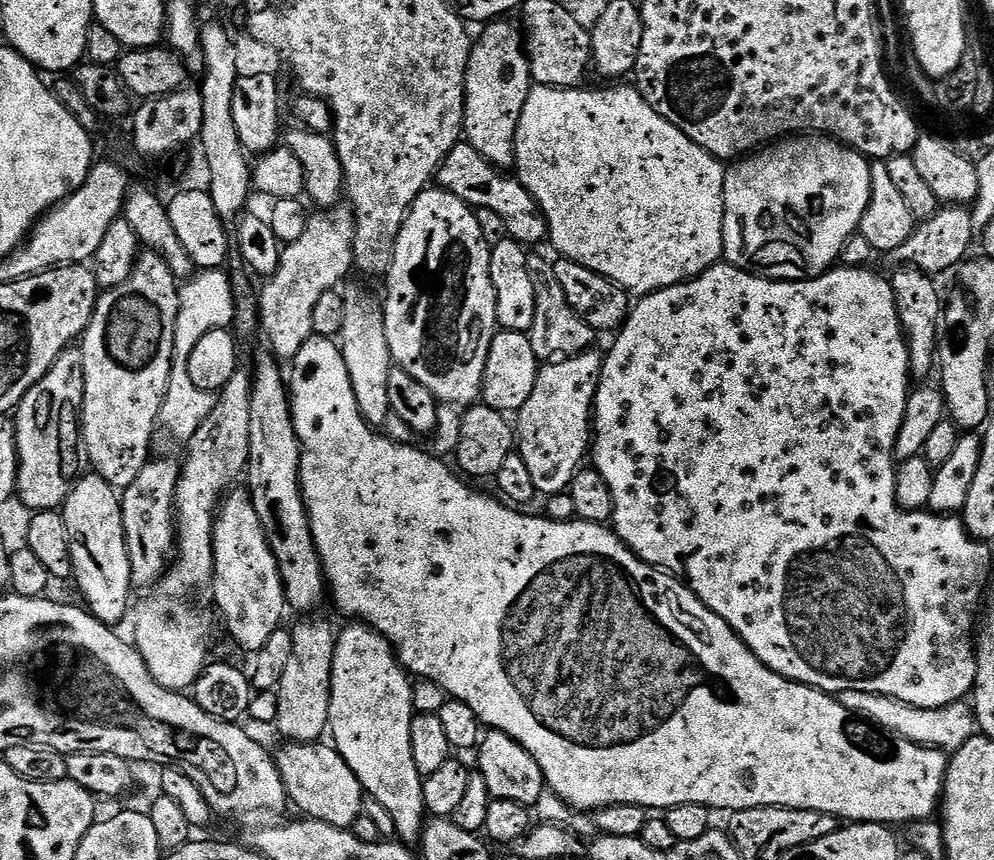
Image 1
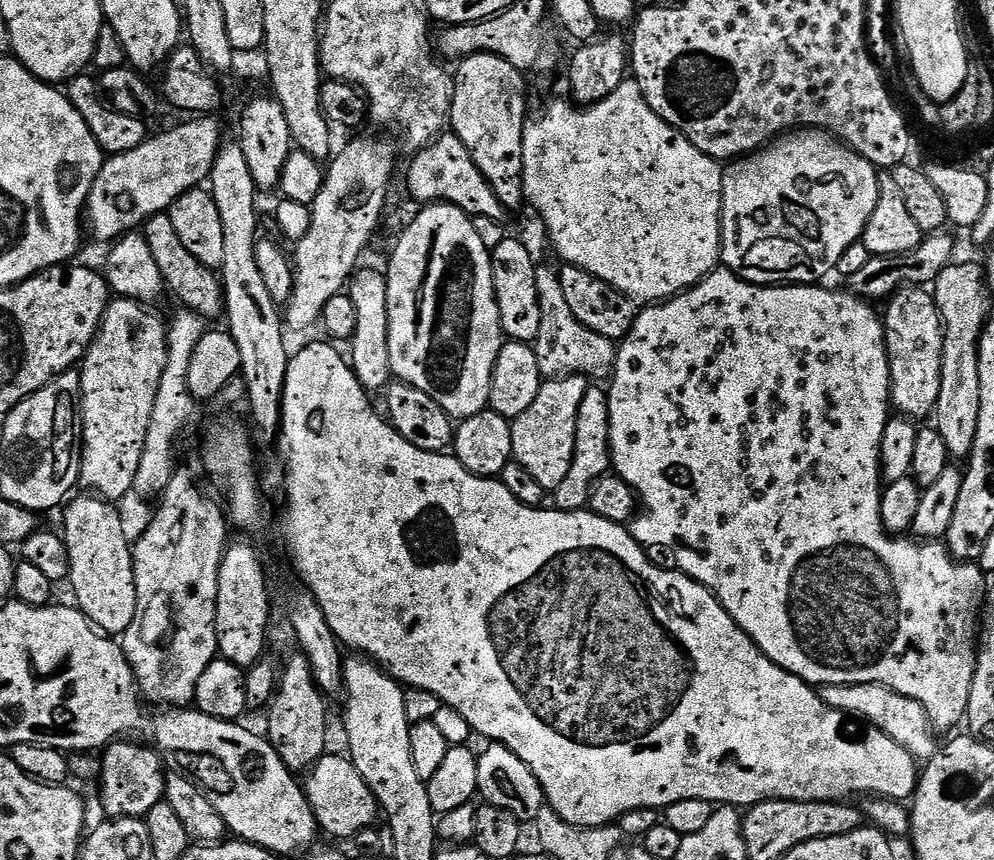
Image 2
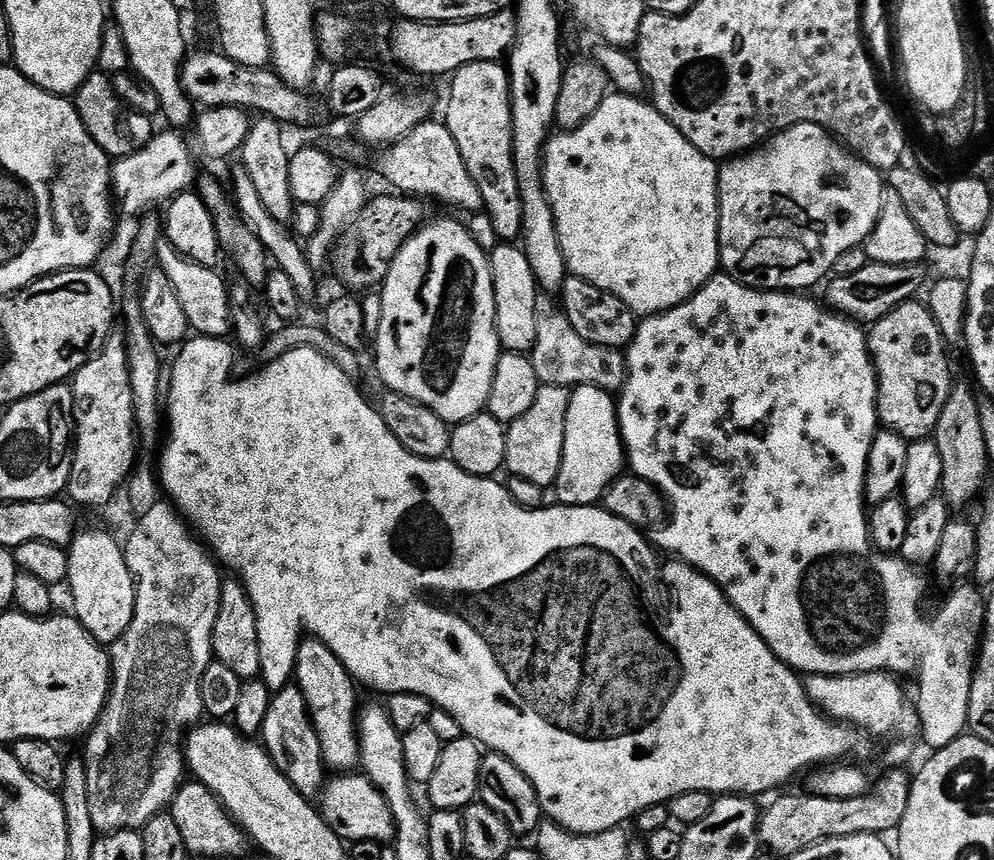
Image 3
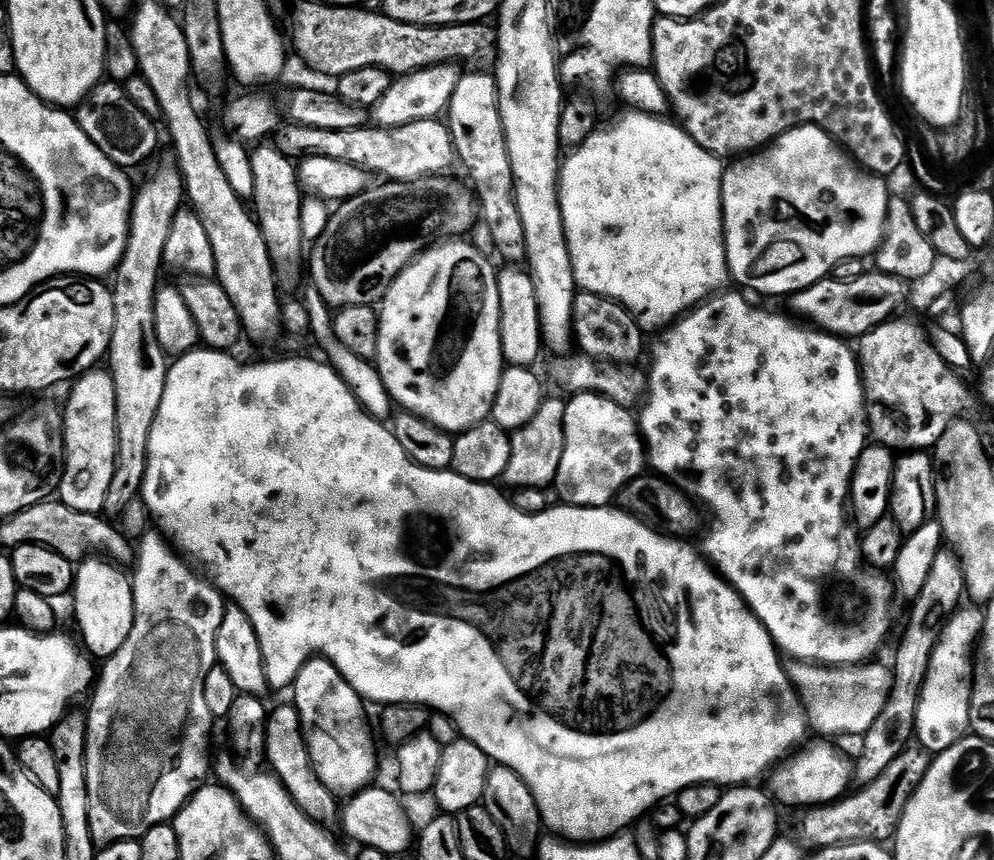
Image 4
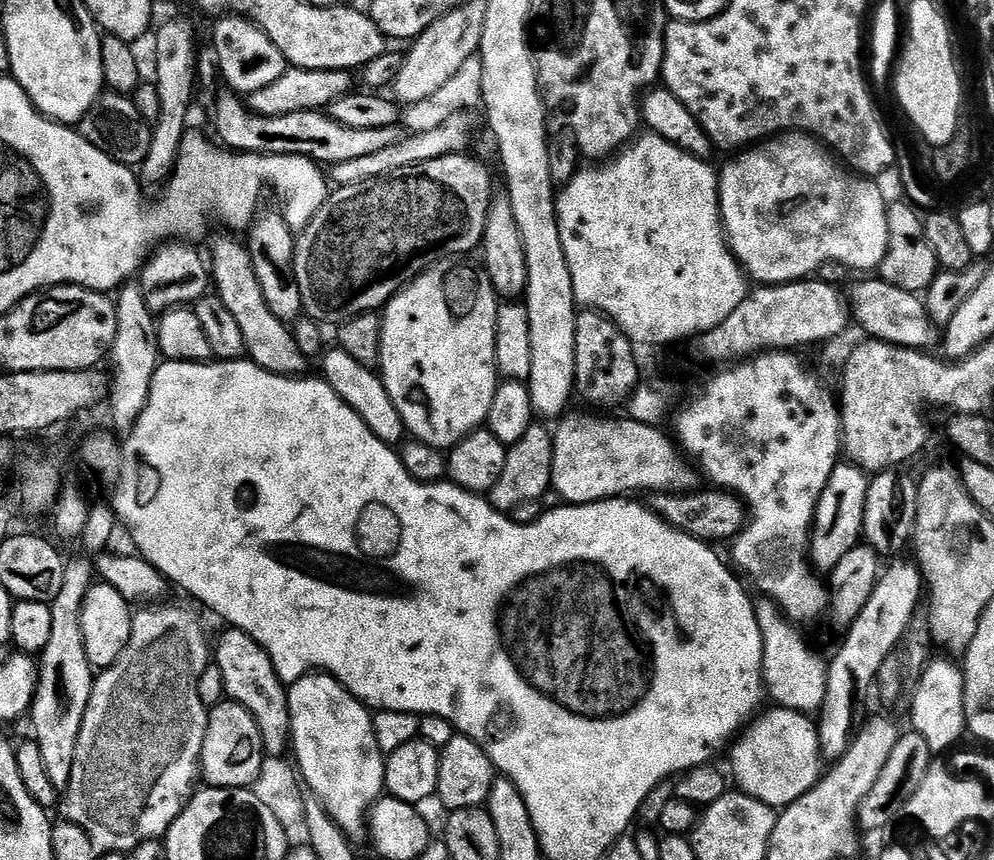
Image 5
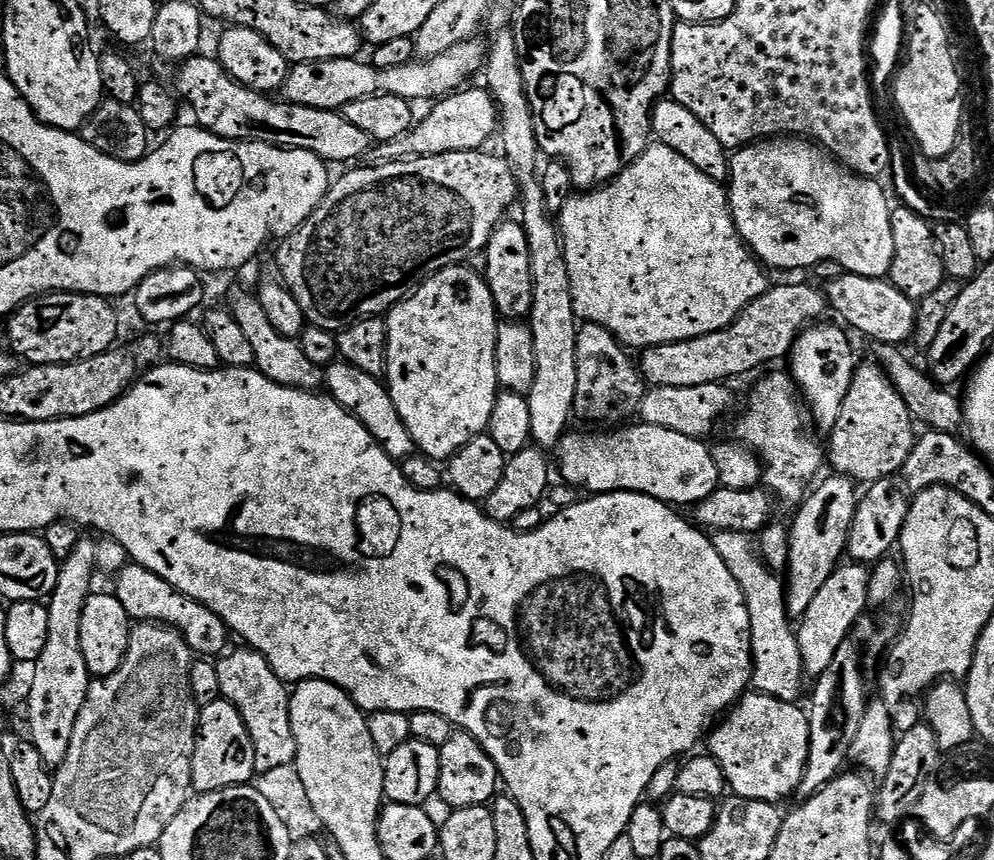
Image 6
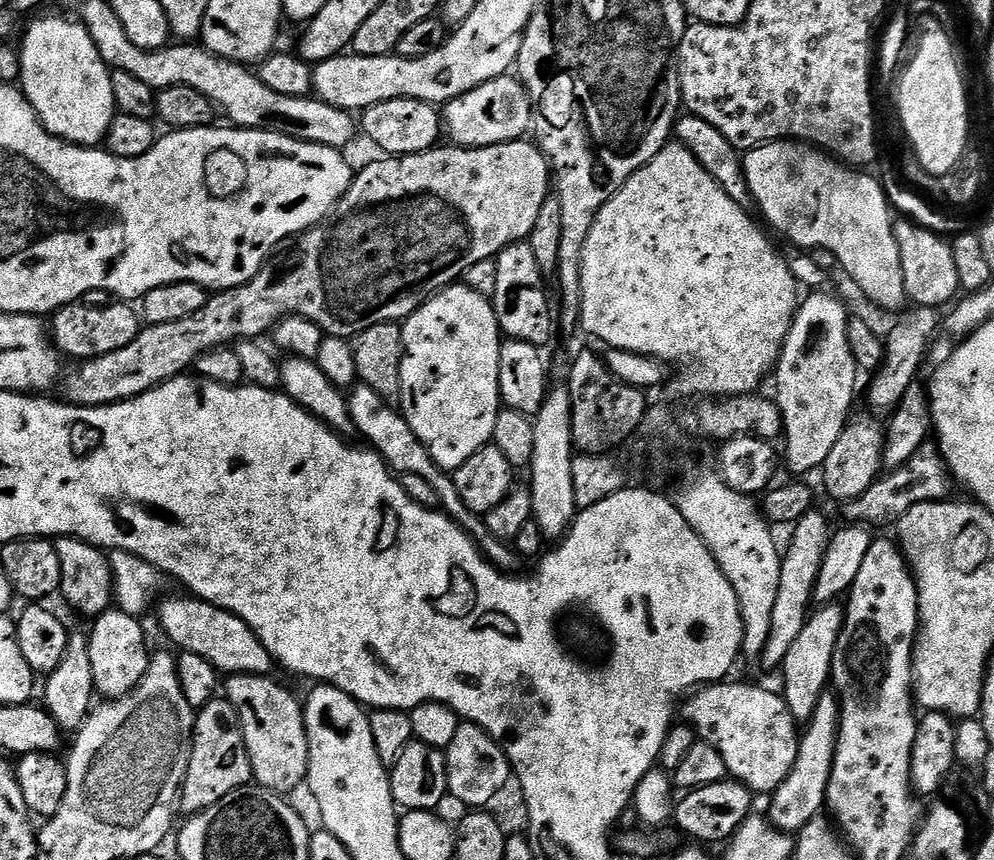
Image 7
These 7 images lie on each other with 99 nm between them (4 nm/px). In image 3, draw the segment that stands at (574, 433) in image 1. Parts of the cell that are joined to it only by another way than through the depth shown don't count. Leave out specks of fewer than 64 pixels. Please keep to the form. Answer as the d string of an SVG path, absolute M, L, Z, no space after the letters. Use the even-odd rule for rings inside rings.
M543 385L534 398L534 406L522 414L522 418L507 425L506 458L504 468L512 471L517 480L534 482L548 490L553 487L562 466L564 443L566 442L566 416L570 410L572 393L562 386Z

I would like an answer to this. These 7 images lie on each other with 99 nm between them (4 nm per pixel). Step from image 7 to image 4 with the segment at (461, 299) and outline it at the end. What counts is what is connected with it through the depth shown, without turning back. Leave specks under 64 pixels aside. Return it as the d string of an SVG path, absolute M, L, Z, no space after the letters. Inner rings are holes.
M463 239L438 243L421 253L402 274L396 276L396 280L390 286L387 295L385 295L378 308L380 333L378 334L378 350L376 351L374 363L380 372L386 390L401 409L412 412L416 416L421 416L423 420L436 424L442 431L449 434L465 432L467 428L473 428L476 424L481 424L483 420L491 417L500 379L506 367L504 351L502 350L502 338L500 337L500 302L502 293L498 279L498 268L497 265L492 265L492 262L489 257L483 256L471 242L465 242Z

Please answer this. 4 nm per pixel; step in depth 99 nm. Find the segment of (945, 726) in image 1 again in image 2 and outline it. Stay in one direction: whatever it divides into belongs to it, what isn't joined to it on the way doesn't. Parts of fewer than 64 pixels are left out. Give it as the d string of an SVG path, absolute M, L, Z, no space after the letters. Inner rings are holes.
M825 684L819 689L819 693L827 707L836 708L852 718L861 716L861 721L874 725L890 738L894 738L894 742L905 748L917 762L930 762L936 757L937 733L932 727L932 719L921 704L914 702L914 698L891 692L881 684Z

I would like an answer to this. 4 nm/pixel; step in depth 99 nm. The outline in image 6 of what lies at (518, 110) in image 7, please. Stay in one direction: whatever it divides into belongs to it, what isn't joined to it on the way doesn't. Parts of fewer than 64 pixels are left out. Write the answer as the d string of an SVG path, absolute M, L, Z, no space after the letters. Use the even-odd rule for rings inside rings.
M473 86L467 87L465 90L457 90L453 92L451 95L443 97L439 99L432 108L431 114L425 118L424 121L417 123L409 132L406 134L402 134L398 138L394 138L393 140L385 140L383 142L377 143L375 147L371 149L370 156L373 161L389 164L390 162L394 162L395 160L406 160L409 158L415 158L417 156L437 156L438 154L446 154L447 152L475 152L477 150L483 149L485 147L484 143L487 142L488 139L491 138L492 135L497 135L498 132L498 105L496 102L495 96L492 95L491 91L487 87L481 86L481 88L472 88Z

